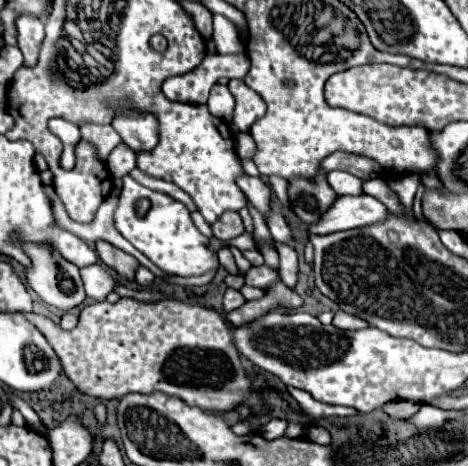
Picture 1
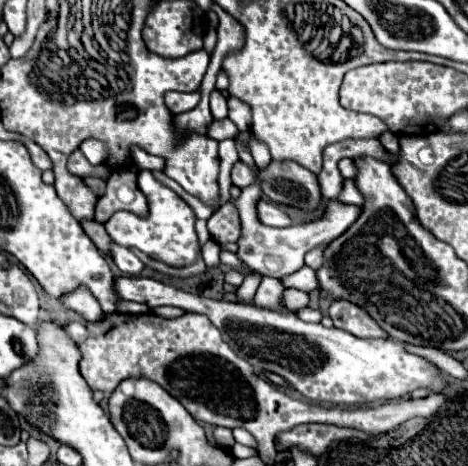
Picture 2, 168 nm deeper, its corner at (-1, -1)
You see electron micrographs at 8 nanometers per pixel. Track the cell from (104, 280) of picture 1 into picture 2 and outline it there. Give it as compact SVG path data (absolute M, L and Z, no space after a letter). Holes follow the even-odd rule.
M116 277L114 287L122 299L148 303L150 309L174 305L184 311L206 315L238 357L246 359L254 369L282 375L296 391L314 403L366 407L398 401L420 387L440 393L448 383L444 371L432 361L410 353L402 343L392 339L358 339L336 327L328 329L322 323L304 323L292 313L286 315L234 301L214 301L184 293L148 277Z

